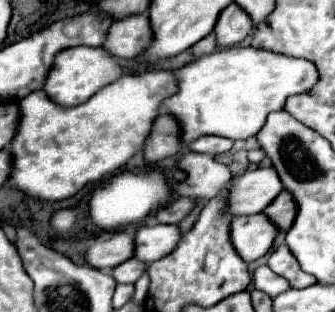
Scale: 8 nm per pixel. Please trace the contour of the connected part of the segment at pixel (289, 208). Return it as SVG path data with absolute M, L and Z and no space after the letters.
M279 192L279 196L263 210L263 214L277 226L277 230L291 228L295 220L295 204L291 204L291 196L287 192Z

